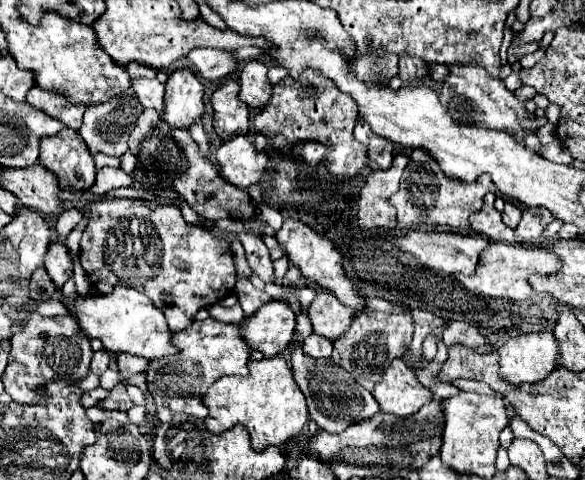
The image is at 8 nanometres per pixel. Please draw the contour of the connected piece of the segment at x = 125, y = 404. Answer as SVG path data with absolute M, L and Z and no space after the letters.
M117 385L115 389L111 389L109 399L99 403L99 407L109 409L109 411L113 411L113 409L117 409L117 411L129 411L133 407L133 401L129 399L129 395L125 391L125 385Z

